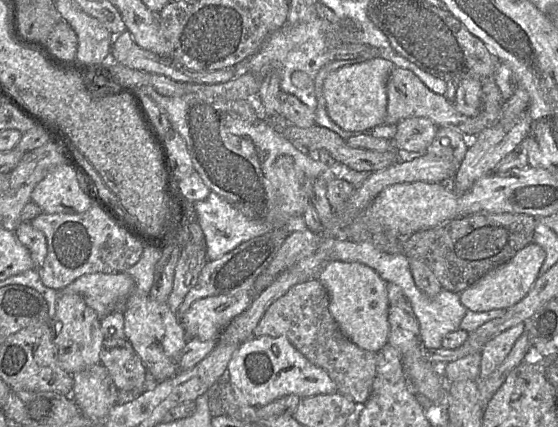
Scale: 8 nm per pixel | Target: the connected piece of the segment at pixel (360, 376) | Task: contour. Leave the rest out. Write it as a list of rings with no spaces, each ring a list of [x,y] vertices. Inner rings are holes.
[[[312,278],[297,284],[274,301],[266,310],[253,331],[253,336],[285,337],[312,364],[324,369],[337,386],[337,392],[349,397],[358,405],[358,410],[368,400],[376,376],[377,352],[360,348],[339,329],[329,311],[329,294],[321,282]]]

